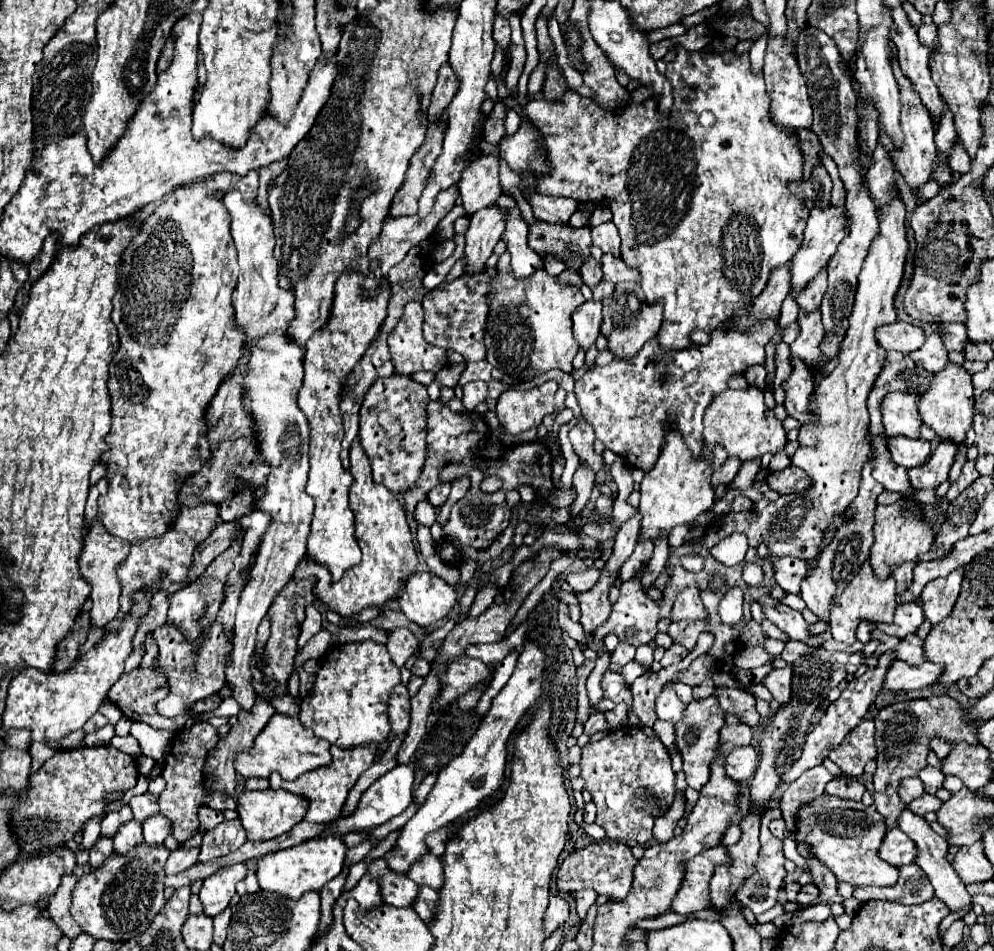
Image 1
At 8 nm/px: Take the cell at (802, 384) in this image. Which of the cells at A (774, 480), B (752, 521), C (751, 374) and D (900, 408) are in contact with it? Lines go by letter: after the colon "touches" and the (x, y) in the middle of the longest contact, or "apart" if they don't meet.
A: apart
B: touches (811, 398)
C: apart
D: apart

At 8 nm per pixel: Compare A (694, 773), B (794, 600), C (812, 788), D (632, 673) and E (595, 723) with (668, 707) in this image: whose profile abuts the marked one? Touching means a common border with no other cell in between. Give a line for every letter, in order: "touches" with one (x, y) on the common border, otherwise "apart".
A: touches (681, 715)
B: apart
C: apart
D: apart
E: apart

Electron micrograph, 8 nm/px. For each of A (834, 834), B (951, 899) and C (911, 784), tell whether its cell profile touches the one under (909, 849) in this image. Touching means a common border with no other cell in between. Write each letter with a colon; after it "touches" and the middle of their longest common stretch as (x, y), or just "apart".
A: touches (880, 857)
B: touches (912, 840)
C: apart

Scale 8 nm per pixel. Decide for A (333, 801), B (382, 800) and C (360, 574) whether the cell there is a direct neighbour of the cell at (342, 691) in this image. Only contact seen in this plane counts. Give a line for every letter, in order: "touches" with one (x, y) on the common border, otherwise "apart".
A: touches (353, 746)
B: apart
C: apart

